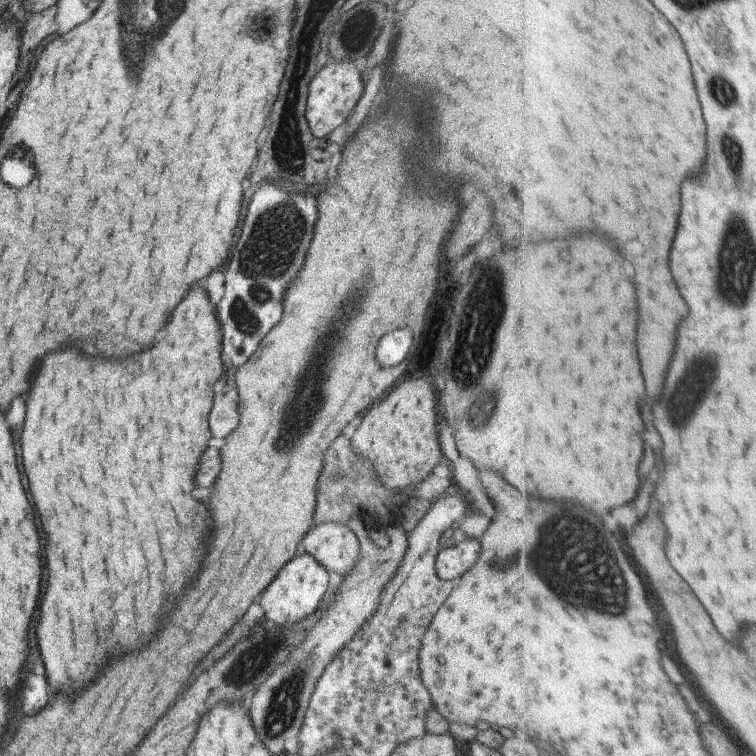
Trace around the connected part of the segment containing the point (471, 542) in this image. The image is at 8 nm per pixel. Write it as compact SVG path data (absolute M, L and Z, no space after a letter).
M465 539L457 545L447 542L438 550L434 560L436 575L444 581L455 581L477 560L481 544L477 539Z

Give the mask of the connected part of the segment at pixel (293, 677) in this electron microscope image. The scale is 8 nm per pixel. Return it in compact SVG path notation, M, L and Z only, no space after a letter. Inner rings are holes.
M386 523L383 530L389 538L388 547L379 548L370 540L361 542L361 558L357 560L353 572L349 572L337 587L332 591L327 590L322 596L321 608L326 610L325 614L315 621L313 628L294 647L288 658L272 669L262 686L253 693L249 718L257 738L263 740L263 746L271 754L293 752L297 748L297 735L317 677L328 660L336 655L375 610L383 587L391 580L399 561L403 560L408 545L407 533L400 524ZM371 554L375 554L373 560Z

